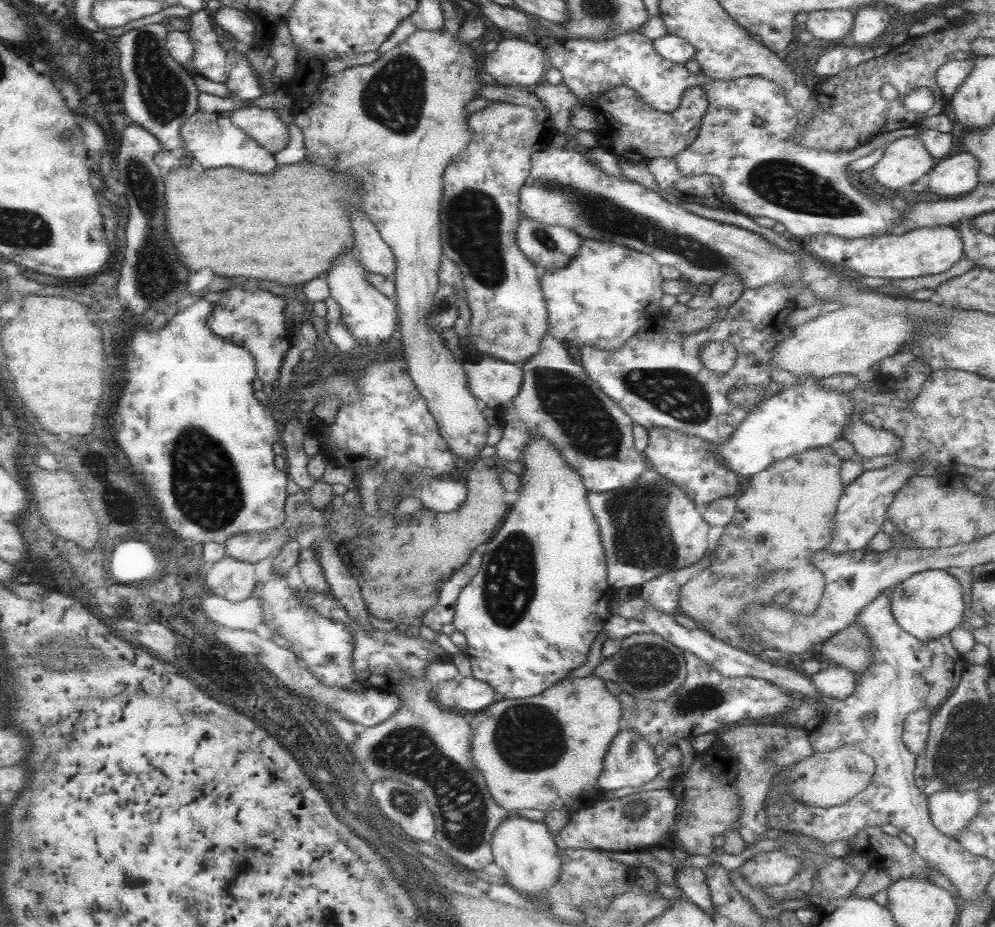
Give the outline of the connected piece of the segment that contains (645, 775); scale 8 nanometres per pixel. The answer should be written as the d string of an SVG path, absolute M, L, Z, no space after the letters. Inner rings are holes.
M626 727L619 730L611 739L610 745L607 746L605 756L603 756L603 766L601 766L601 772L597 776L597 785L601 787L603 792L625 788L625 786L637 788L651 782L659 771L659 762L653 753L653 748L643 737L639 737L639 733Z

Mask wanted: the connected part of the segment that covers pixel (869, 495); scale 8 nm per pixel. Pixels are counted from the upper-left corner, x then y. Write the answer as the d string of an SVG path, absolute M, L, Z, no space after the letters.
M893 461L886 468L877 468L876 470L867 470L859 474L854 482L843 487L843 492L837 500L835 514L833 514L833 530L831 530L831 540L827 542L825 549L831 553L844 553L854 550L864 550L867 547L871 536L879 532L883 524L884 514L893 500L895 493L903 486L912 474L918 469L923 469L922 462L918 466L904 464L903 461Z

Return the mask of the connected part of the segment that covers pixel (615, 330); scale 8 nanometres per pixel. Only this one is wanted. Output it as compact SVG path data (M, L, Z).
M581 238L581 242L579 252L571 254L565 266L541 270L539 287L547 309L548 336L576 347L591 346L599 351L615 351L641 327L657 320L653 309L659 304L664 280L659 275L659 265L648 254L597 240L587 242Z

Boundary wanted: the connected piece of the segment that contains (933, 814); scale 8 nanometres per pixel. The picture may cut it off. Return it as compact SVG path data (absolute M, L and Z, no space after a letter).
M939 790L928 795L930 824L951 839L967 826L978 809L979 793L976 790Z

